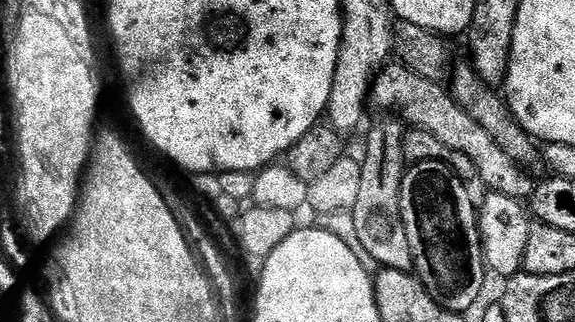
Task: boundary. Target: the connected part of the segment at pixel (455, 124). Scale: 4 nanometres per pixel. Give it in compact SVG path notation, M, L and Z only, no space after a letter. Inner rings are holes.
M389 63L373 78L371 105L372 108L374 105L377 109L385 109L381 111L392 111L406 126L427 131L427 135L435 135L435 139L451 147L451 151L467 155L467 159L475 163L480 184L485 184L486 190L522 203L528 202L535 184L534 174L520 169L515 159L511 159L511 155L507 155L507 151L503 151L503 147L499 147L499 143L495 143L495 139L491 139L467 111L463 111L463 107L453 102L450 90L444 84L423 79L400 63Z

